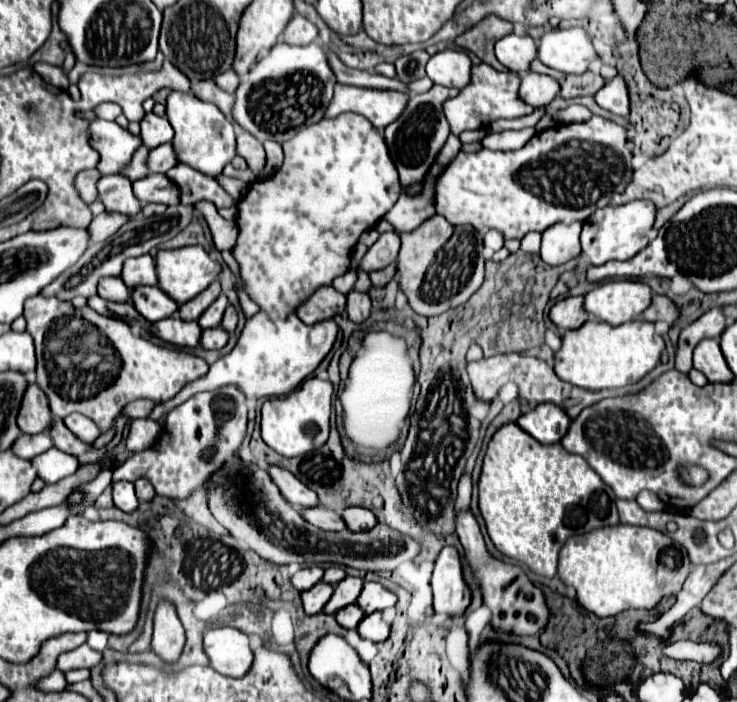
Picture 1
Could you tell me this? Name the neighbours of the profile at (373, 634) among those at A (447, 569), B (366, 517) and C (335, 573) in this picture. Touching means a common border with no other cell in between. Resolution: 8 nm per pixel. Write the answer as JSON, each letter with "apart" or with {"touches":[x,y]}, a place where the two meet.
{"A":"apart","B":"apart","C":"apart"}

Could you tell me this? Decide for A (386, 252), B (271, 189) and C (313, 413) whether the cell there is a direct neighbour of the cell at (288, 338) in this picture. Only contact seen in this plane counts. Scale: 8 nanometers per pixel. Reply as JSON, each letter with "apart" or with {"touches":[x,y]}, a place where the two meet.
{"A":"apart","B":{"touches":[275,319]},"C":{"touches":[287,393]}}

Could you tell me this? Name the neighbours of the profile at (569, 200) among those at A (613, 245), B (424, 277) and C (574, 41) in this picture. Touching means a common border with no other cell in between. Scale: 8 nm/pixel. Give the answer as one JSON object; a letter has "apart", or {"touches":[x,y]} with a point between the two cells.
{"A":{"touches":[596,210]},"B":{"touches":[459,224]},"C":"apart"}

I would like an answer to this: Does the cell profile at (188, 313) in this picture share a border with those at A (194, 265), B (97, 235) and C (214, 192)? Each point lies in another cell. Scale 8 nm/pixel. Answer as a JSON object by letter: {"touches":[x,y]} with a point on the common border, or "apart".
{"A":{"touches":[199,293]},"B":"apart","C":"apart"}

